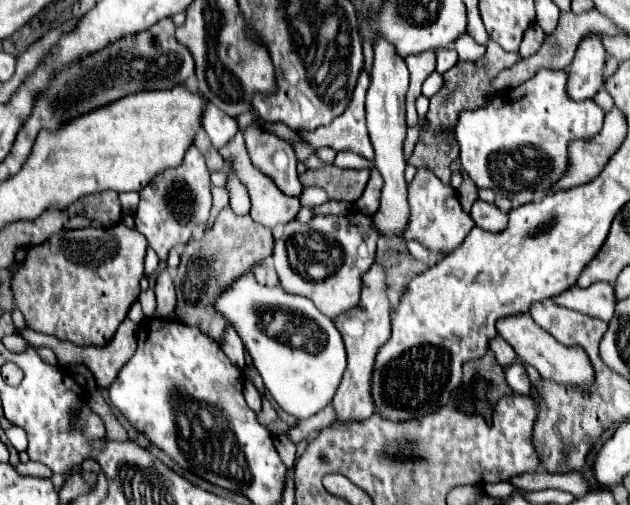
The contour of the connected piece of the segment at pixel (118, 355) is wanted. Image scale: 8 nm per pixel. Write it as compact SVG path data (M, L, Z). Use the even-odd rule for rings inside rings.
M126 317L126 319L120 323L120 327L118 327L116 335L112 337L112 343L108 343L108 347L74 347L74 343L64 343L62 339L52 339L52 335L40 335L40 333L36 333L36 331L32 331L32 329L24 329L24 331L20 331L20 333L22 333L22 337L24 337L30 345L34 345L34 347L38 347L38 345L50 347L50 349L56 353L56 357L58 357L58 361L60 361L62 367L70 367L70 365L76 365L76 363L84 363L84 365L94 373L94 377L96 377L96 381L98 381L98 387L110 387L110 383L112 383L112 381L116 379L116 375L118 375L118 369L120 369L120 367L132 357L132 353L136 351L136 327L138 327L138 325Z

